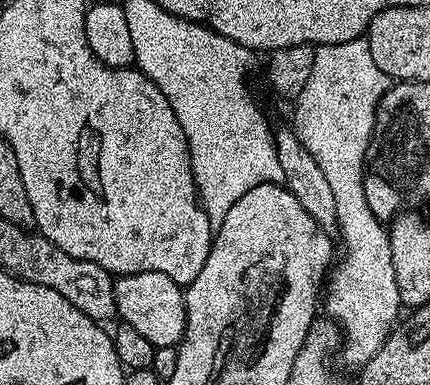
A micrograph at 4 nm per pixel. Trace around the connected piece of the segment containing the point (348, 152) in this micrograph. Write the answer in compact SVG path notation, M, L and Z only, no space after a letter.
M362 38L352 40L351 42L339 42L338 44L323 44L317 48L315 54L315 66L311 70L311 79L308 80L307 86L303 86L303 94L299 94L293 108L293 124L291 130L299 138L299 142L303 142L303 146L307 146L307 150L311 153L311 158L315 158L315 162L323 169L323 174L327 178L327 183L331 185L331 190L335 194L335 212L337 214L337 226L339 236L345 239L345 260L338 259L335 267L332 269L331 275L327 280L327 291L323 296L323 308L327 311L328 319L334 321L341 330L343 337L343 346L348 348L349 352L372 352L376 354L383 346L383 342L388 338L389 333L393 331L398 323L399 317L402 315L403 301L401 299L401 291L399 290L399 282L395 278L395 262L391 262L391 242L389 241L389 228L377 217L371 210L371 206L367 204L367 194L365 193L365 155L369 149L369 139L373 137L373 127L375 126L375 118L377 117L377 107L383 98L385 91L391 87L391 81L387 74L383 74L383 70L379 70L375 58L371 58L371 50L369 49L368 39Z

